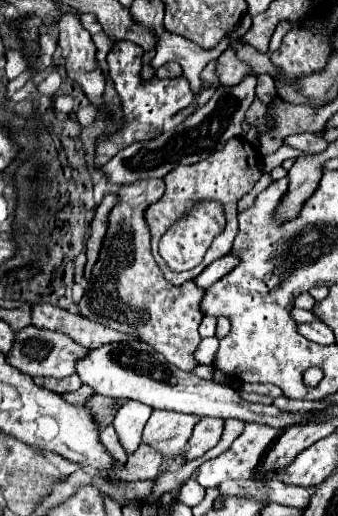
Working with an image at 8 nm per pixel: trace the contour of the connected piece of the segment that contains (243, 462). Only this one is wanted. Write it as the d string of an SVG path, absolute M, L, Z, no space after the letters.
M245 425L243 433L232 443L229 450L200 466L195 481L201 487L209 489L209 487L217 487L219 483L231 481L231 479L235 479L235 481L239 481L239 479L253 479L259 463L267 455L267 449L271 447L271 443L275 441L277 435L279 435L279 431L267 429L267 425Z

